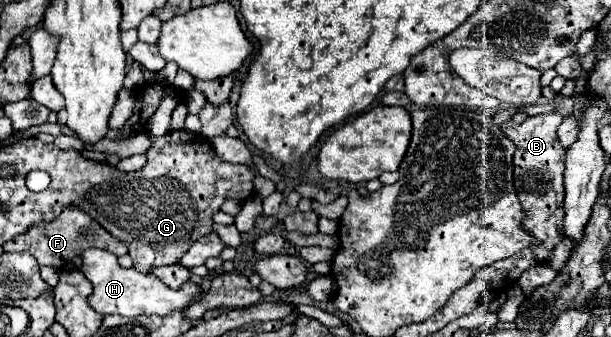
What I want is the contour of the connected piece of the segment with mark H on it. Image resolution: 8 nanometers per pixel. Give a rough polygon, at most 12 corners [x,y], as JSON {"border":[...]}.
{"border":[[88,248],[80,270],[100,314],[182,310],[202,290],[172,290],[156,276],[122,268],[108,250]]}

